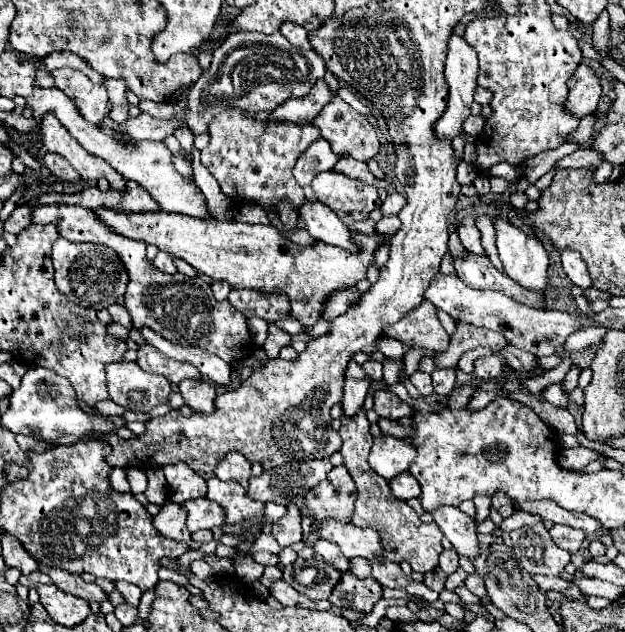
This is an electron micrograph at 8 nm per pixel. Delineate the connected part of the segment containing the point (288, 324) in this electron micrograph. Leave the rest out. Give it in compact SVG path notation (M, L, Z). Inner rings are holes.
M285 318L285 320L279 320L279 322L273 322L275 326L279 326L281 330L285 330L285 332L289 332L289 334L299 334L301 330L303 330L303 326L297 322L297 320L293 320L293 318Z

